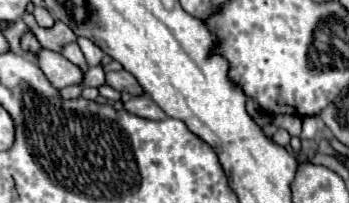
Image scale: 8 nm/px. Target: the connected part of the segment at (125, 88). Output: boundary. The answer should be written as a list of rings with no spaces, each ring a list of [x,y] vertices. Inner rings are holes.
[[[127,70],[105,72],[105,84],[111,86],[111,88],[115,88],[115,90],[119,90],[119,92],[129,92],[131,96],[141,96],[143,94],[139,82]]]

